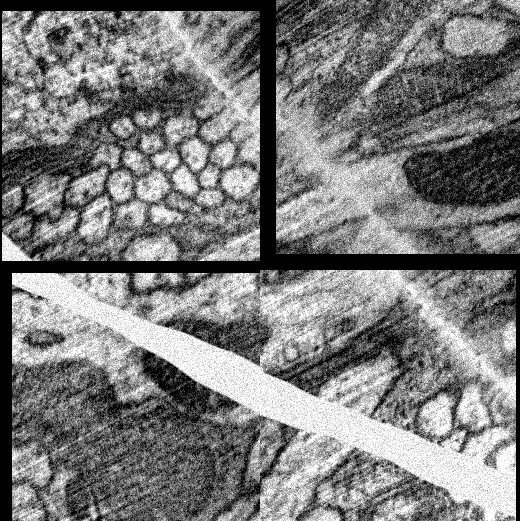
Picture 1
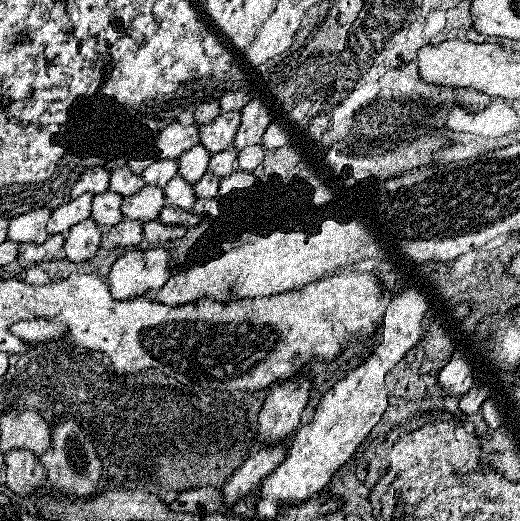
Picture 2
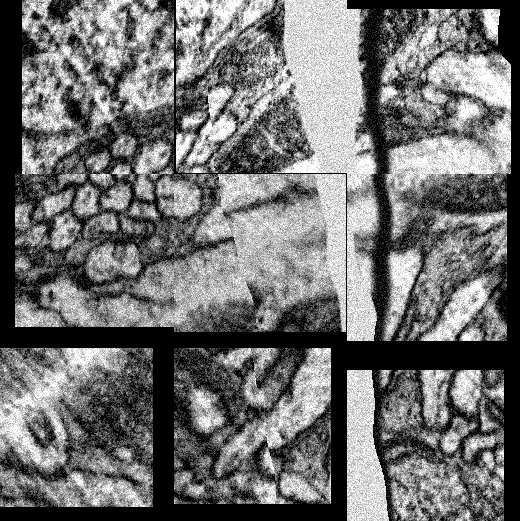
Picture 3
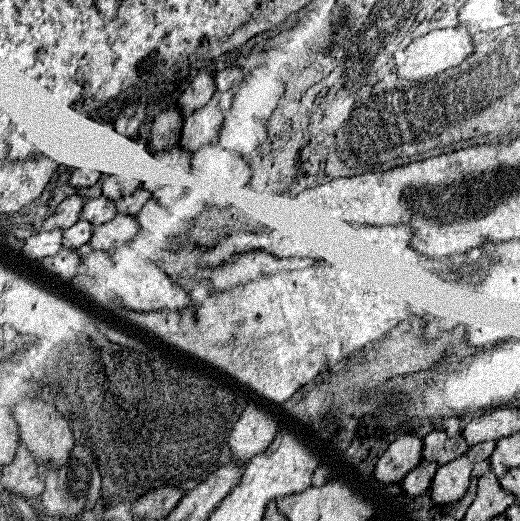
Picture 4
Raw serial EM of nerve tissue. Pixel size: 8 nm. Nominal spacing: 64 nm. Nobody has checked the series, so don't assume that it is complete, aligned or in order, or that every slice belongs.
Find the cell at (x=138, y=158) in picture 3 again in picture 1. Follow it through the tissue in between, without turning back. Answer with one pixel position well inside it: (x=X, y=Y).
(x=179, y=127)

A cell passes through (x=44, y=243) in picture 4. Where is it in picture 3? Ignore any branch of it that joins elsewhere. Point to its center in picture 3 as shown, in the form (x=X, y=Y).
(x=47, y=209)

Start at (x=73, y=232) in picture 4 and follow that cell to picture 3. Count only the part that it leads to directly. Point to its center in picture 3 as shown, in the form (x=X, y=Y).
(x=88, y=198)

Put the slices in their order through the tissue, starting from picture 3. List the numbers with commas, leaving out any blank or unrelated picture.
3, 2, 1, 4

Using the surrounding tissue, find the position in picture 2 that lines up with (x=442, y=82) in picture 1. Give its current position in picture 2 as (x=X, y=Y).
(x=406, y=110)

